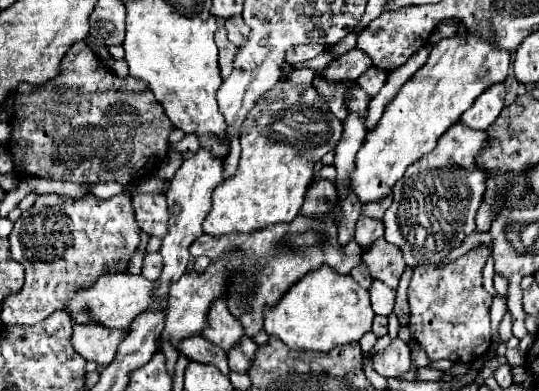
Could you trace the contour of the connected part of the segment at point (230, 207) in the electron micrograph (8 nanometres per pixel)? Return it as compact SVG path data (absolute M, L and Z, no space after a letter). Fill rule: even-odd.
M280 81L270 93L264 93L258 99L258 105L250 111L250 117L246 117L246 123L242 123L240 133L240 165L232 179L224 181L214 189L212 199L214 205L204 221L204 233L220 237L232 231L258 231L274 223L290 223L304 203L304 191L308 189L312 177L314 177L314 165L328 153L334 151L338 141L342 137L342 123L334 113L330 113L330 107L326 105L326 99L312 87L290 87L286 81Z

